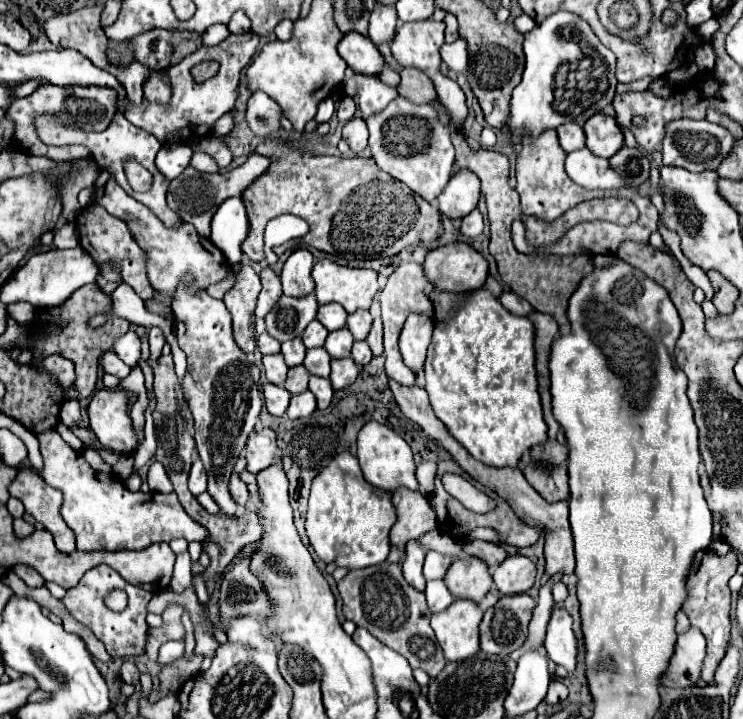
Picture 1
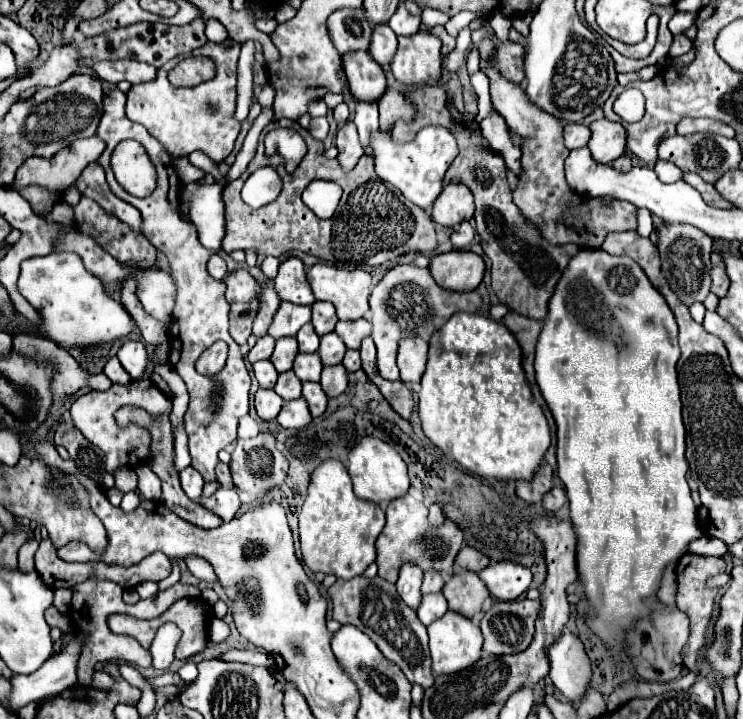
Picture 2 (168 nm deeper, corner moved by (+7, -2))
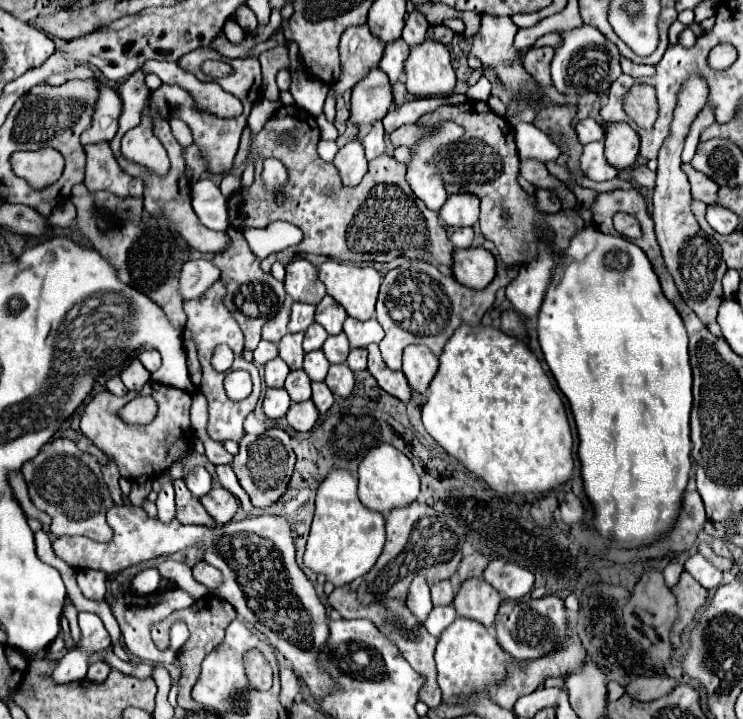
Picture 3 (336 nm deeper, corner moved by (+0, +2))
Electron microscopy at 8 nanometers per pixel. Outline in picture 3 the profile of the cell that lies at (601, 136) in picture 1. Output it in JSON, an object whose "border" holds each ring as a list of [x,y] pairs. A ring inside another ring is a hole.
{"border":[[[606,124],[606,160],[616,170],[628,170],[636,164],[640,138],[638,134],[626,124]]]}

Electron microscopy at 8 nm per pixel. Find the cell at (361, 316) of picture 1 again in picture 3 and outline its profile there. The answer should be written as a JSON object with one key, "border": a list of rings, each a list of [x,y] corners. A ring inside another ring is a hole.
{"border":[[[346,318],[344,334],[348,336],[352,348],[366,348],[368,344],[378,344],[384,338],[384,330],[374,318],[368,322],[358,322],[354,318]]]}

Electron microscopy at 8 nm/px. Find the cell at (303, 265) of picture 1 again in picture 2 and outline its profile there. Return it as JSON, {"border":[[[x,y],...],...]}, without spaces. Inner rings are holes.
{"border":[[[297,256],[287,258],[279,266],[279,274],[273,280],[273,286],[281,300],[287,300],[293,304],[309,304],[309,306],[315,302],[313,292],[305,278],[305,266],[303,266],[301,258],[297,258]]]}

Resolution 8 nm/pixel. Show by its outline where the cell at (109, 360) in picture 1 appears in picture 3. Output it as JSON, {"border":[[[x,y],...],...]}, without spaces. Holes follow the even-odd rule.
{"border":[[[132,358],[124,368],[122,368],[122,374],[120,374],[124,386],[128,390],[134,390],[134,392],[140,392],[144,388],[146,382],[150,382],[150,372],[142,366],[142,362],[138,358]]]}

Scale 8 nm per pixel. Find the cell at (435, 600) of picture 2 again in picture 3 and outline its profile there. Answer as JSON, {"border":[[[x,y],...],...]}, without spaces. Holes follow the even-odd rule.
{"border":[[[436,606],[428,620],[424,622],[424,628],[434,636],[434,638],[440,638],[440,634],[444,632],[446,626],[450,626],[452,622],[456,620],[456,610],[454,606]]]}

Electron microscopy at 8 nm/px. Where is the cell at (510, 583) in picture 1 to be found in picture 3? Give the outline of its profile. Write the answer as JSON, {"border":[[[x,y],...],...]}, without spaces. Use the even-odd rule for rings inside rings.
{"border":[[[492,560],[482,576],[492,588],[510,600],[524,598],[534,584],[534,574],[530,570],[504,560]]]}

